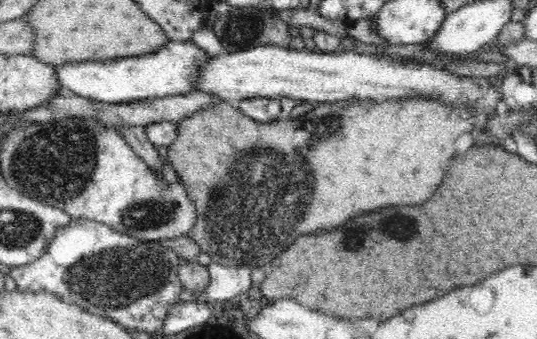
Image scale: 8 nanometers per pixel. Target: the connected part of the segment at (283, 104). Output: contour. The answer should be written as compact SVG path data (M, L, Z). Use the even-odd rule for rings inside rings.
M253 97L239 101L237 108L253 121L269 123L269 121L287 119L295 106L295 100L288 97Z

